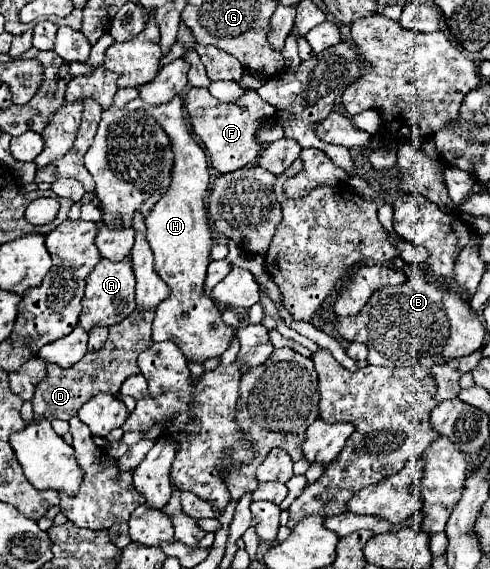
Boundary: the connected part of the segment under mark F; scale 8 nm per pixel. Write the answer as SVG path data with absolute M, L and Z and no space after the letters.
M190 89L184 105L190 113L190 123L194 127L194 133L202 141L210 157L210 163L218 173L236 171L240 167L248 167L258 161L260 151L264 147L256 139L256 133L276 113L276 107L260 99L256 91L246 91L236 103L220 103L216 97L208 93L208 89Z

